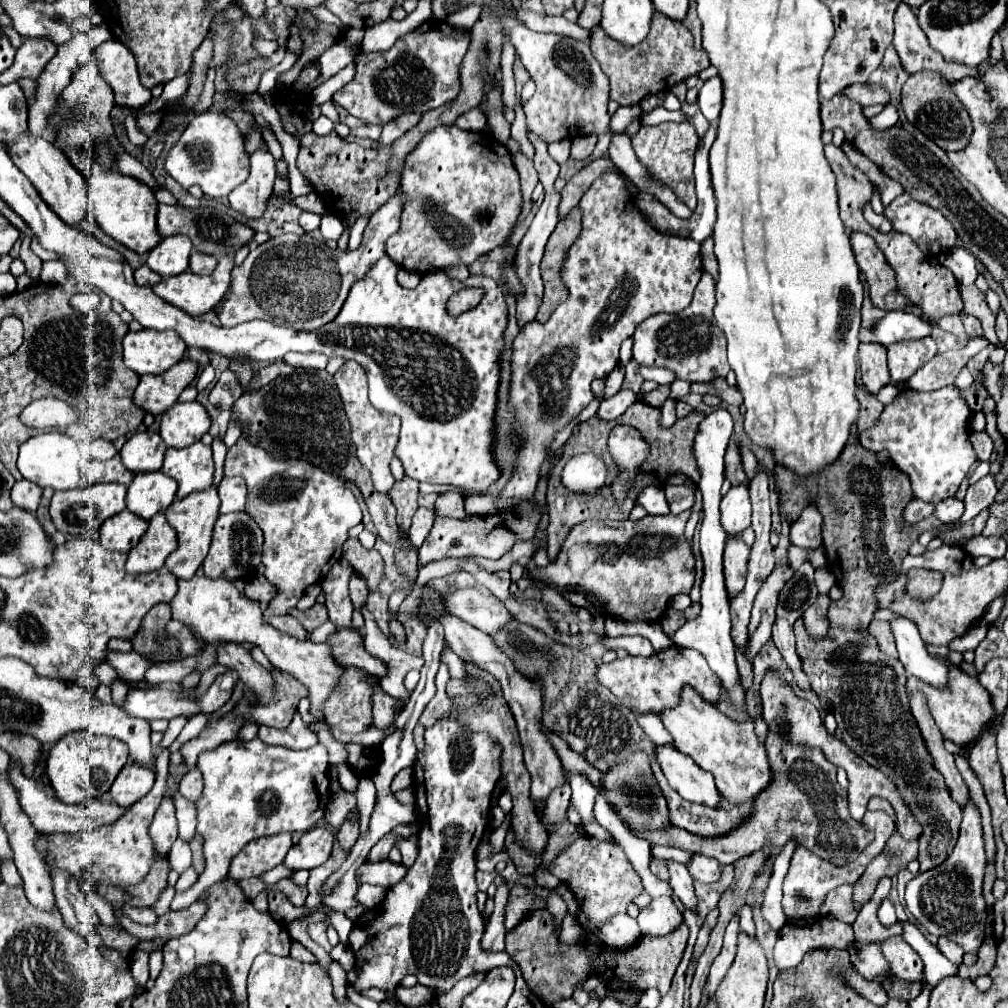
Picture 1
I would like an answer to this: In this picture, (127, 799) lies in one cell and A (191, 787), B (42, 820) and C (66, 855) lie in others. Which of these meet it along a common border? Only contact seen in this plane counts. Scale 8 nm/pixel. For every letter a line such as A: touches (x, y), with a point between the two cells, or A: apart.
A: apart
B: touches (117, 804)
C: touches (147, 792)

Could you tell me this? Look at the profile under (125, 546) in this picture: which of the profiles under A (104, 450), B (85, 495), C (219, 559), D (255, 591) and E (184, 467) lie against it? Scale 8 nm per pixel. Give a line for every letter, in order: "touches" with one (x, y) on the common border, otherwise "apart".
A: apart
B: touches (108, 518)
C: apart
D: apart
E: apart

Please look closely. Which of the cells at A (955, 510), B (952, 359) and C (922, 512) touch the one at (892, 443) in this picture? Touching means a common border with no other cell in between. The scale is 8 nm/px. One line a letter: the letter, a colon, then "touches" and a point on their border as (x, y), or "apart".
A: touches (944, 498)
B: touches (929, 391)
C: touches (923, 501)

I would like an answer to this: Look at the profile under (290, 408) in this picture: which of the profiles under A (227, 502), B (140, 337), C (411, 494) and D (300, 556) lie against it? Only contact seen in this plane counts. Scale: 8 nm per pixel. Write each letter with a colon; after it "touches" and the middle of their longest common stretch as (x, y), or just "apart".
A: apart
B: apart
C: touches (395, 514)
D: touches (289, 458)

